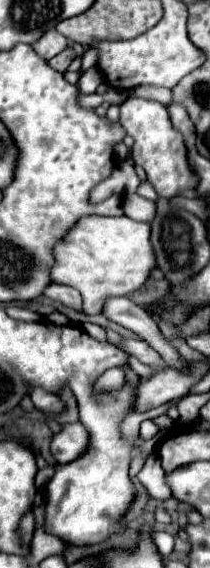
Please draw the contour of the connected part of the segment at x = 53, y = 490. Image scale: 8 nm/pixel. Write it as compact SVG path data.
M73 376L69 388L79 402L79 420L89 430L91 444L81 458L57 466L55 476L47 482L43 528L47 534L61 538L69 546L93 546L121 532L121 522L137 496L135 486L127 476L133 446L119 436L119 422L131 412L135 392L125 386L115 396L95 396L93 384L83 376Z

